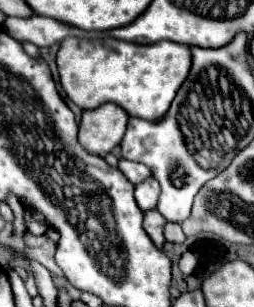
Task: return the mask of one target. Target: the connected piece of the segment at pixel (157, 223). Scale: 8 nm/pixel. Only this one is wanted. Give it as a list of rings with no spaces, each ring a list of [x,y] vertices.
[[[153,209],[153,211],[145,211],[143,215],[145,215],[145,219],[143,219],[143,227],[145,227],[147,235],[149,235],[151,241],[161,249],[163,243],[165,243],[165,239],[163,239],[163,227],[165,227],[167,221],[163,219],[163,215],[161,215],[157,209]]]

